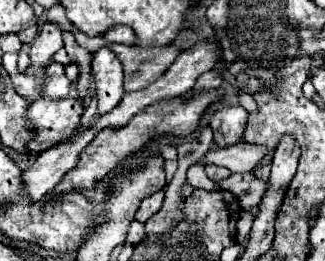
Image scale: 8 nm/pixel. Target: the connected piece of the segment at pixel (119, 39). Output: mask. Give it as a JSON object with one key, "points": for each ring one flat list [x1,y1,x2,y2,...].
{"points":[[114,26,114,30,110,28,108,32,102,34,102,38,108,40,108,42,125,44,128,46,133,46,136,39,132,29,126,28,126,26]]}

